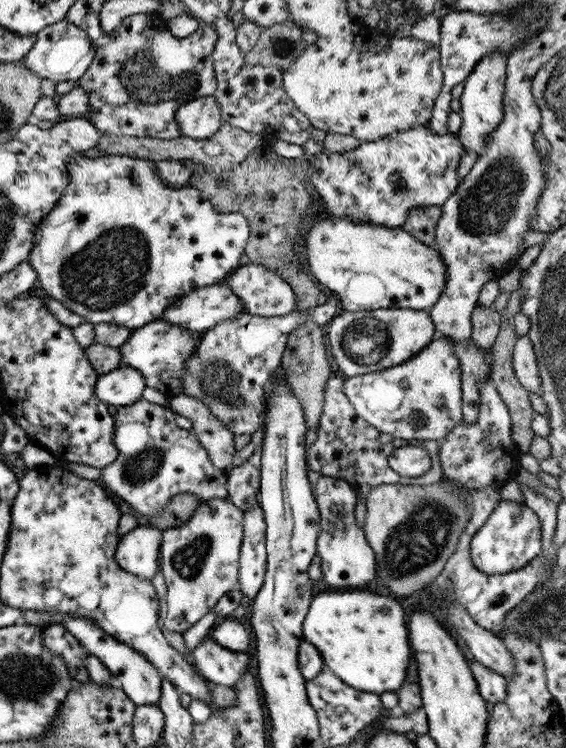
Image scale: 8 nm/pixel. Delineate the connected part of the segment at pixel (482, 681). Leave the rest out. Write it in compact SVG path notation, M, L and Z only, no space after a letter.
M468 659L470 670L476 679L479 693L488 705L504 702L506 699L507 680L498 672L482 665L476 659Z

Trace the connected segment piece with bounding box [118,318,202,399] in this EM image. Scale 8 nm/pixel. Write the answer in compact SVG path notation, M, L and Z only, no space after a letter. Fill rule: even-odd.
M159 318L140 329L133 330L133 336L120 348L123 365L140 370L145 375L146 386L160 391L171 399L182 393L181 377L187 372L187 361L201 346L202 334L173 326Z

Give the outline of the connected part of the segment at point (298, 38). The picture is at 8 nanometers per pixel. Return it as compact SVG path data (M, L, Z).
M288 20L262 29L254 49L244 54L251 66L276 67L284 70L308 48L303 29Z

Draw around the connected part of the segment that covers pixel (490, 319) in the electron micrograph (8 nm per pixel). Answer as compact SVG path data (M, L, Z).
M477 306L471 315L471 340L480 349L491 349L501 332L501 313L492 306Z

